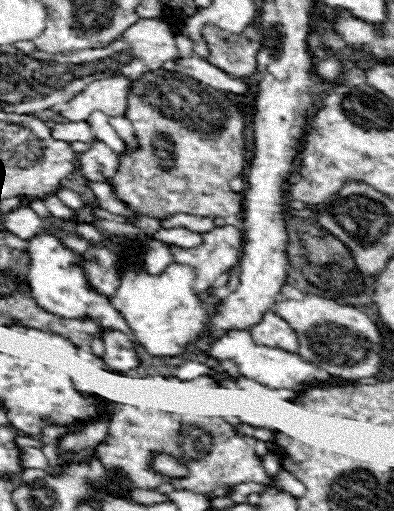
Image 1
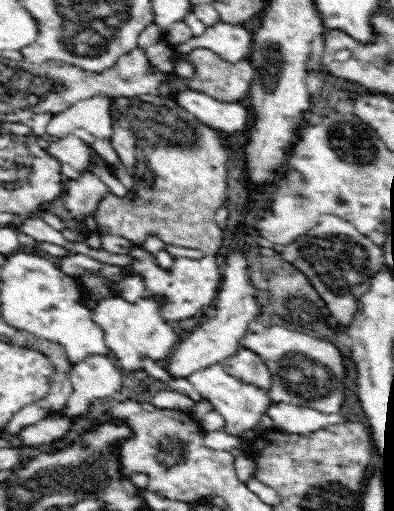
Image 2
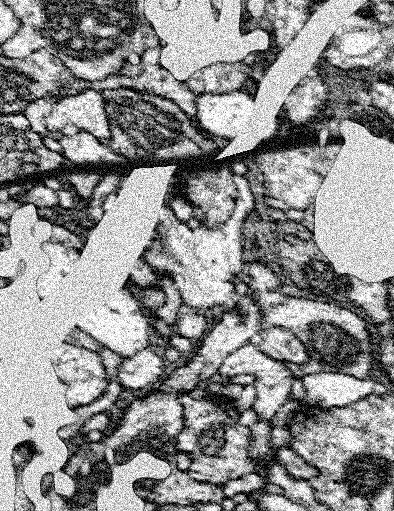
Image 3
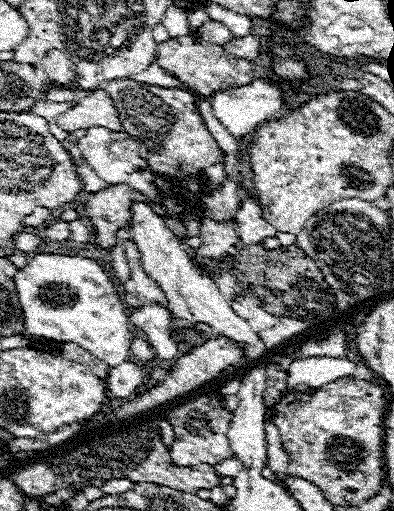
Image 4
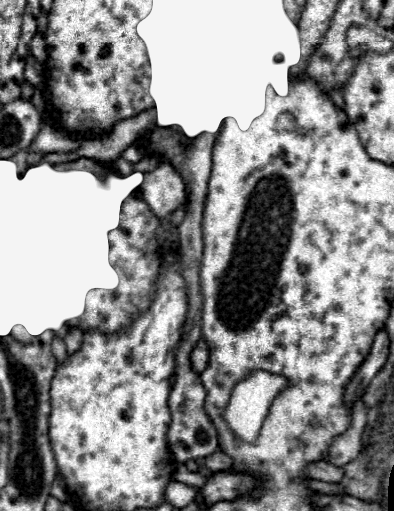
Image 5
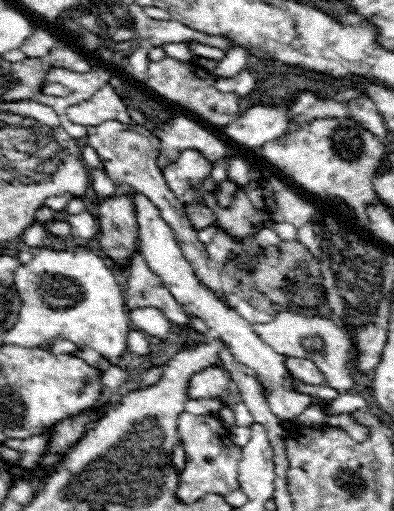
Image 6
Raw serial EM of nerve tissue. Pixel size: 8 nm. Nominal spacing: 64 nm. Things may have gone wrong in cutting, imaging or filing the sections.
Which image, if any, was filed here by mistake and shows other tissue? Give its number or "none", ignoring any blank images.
5

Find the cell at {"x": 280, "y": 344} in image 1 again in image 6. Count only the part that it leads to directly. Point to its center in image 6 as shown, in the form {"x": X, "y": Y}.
{"x": 305, "y": 371}

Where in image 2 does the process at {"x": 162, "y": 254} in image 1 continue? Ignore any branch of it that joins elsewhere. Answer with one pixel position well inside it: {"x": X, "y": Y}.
{"x": 131, "y": 289}

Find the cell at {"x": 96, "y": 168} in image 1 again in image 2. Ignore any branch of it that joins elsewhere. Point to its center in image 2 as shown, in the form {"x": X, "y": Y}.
{"x": 82, "y": 199}

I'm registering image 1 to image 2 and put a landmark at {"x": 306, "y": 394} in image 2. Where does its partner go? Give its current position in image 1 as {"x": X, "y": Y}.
{"x": 335, "y": 360}

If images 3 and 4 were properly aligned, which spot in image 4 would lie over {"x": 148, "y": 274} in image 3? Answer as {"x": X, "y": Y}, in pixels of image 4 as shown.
{"x": 131, "y": 281}

